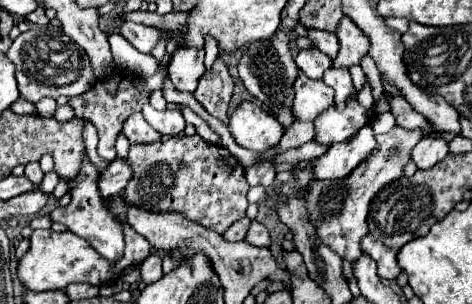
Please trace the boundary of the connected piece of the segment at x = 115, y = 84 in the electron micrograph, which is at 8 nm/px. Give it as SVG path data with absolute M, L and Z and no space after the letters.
M115 68L115 72L111 72L111 76L107 76L103 80L97 80L97 84L91 90L87 90L83 96L71 98L69 106L75 110L77 118L85 118L97 128L97 132L99 132L97 154L105 160L115 160L115 140L117 140L117 136L123 128L123 122L131 114L139 112L143 108L143 104L149 102L149 96L151 96L151 92L141 90L137 86L137 80L135 80L133 74L127 74L127 72Z

